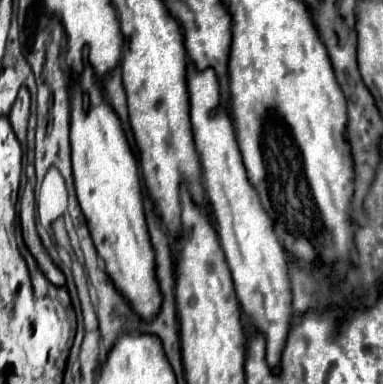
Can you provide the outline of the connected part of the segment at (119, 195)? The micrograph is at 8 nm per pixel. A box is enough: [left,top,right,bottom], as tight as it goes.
[70,62,164,320]

